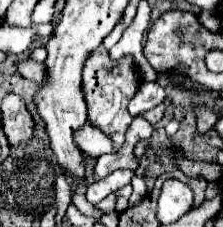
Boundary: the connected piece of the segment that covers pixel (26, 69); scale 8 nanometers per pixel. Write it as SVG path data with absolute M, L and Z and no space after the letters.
M19 60L17 64L17 70L23 78L29 78L33 82L41 82L41 76L43 76L43 66L39 62L33 62L33 60Z

